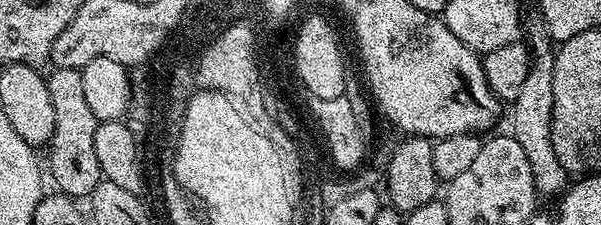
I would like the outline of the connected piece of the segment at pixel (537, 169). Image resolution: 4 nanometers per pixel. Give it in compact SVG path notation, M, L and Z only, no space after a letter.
M538 31L527 38L531 50L531 64L527 71L527 79L523 79L523 87L519 87L519 95L511 102L513 109L513 129L511 135L523 152L527 155L527 163L531 163L531 179L535 183L538 194L542 198L556 198L566 188L567 174L563 163L559 163L559 155L555 155L555 147L551 143L551 119L555 91L553 90L553 58L554 46L548 33Z

